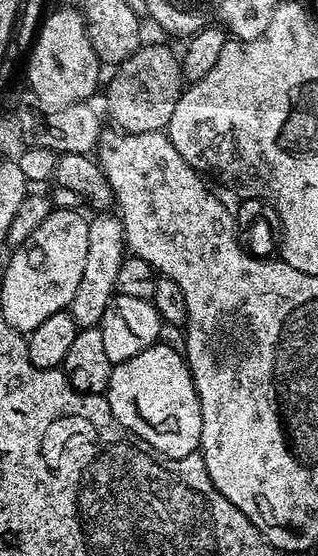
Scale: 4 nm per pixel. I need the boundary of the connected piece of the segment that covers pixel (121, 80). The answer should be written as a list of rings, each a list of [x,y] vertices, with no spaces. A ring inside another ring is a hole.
[[[141,45],[126,61],[115,64],[112,80],[103,88],[104,103],[108,106],[108,115],[112,118],[111,126],[125,135],[164,131],[170,121],[170,113],[174,113],[174,105],[178,105],[178,97],[182,90],[182,76],[180,74],[180,60],[177,52],[168,47],[148,47]]]

